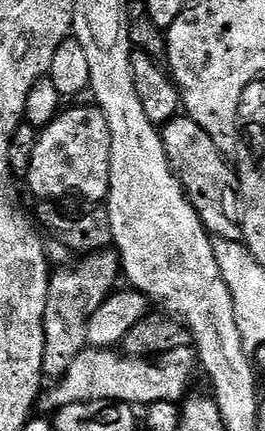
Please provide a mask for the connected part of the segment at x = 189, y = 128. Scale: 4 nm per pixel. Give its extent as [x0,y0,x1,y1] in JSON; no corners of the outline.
[160,116,234,228]

